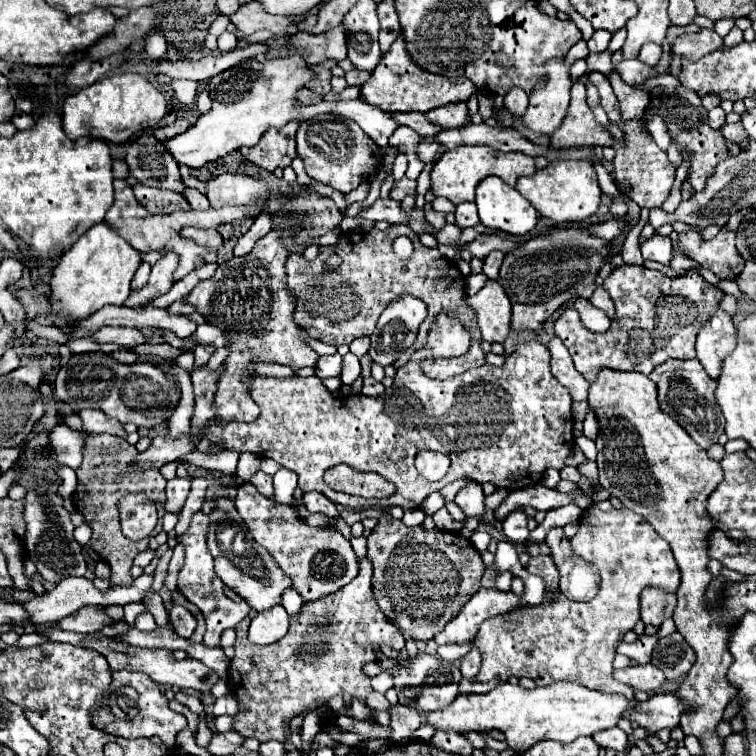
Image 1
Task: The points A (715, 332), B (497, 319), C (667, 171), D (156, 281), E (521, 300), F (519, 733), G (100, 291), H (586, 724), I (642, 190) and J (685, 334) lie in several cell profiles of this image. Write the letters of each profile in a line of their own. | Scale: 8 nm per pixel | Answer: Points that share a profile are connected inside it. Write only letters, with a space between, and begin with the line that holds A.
A
B
C I
D
E
F H
G
J

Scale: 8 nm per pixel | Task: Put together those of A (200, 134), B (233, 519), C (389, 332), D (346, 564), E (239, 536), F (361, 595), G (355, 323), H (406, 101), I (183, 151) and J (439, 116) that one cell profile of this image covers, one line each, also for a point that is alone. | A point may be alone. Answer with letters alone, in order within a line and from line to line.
A I
B E
C
D
F
G
H
J

